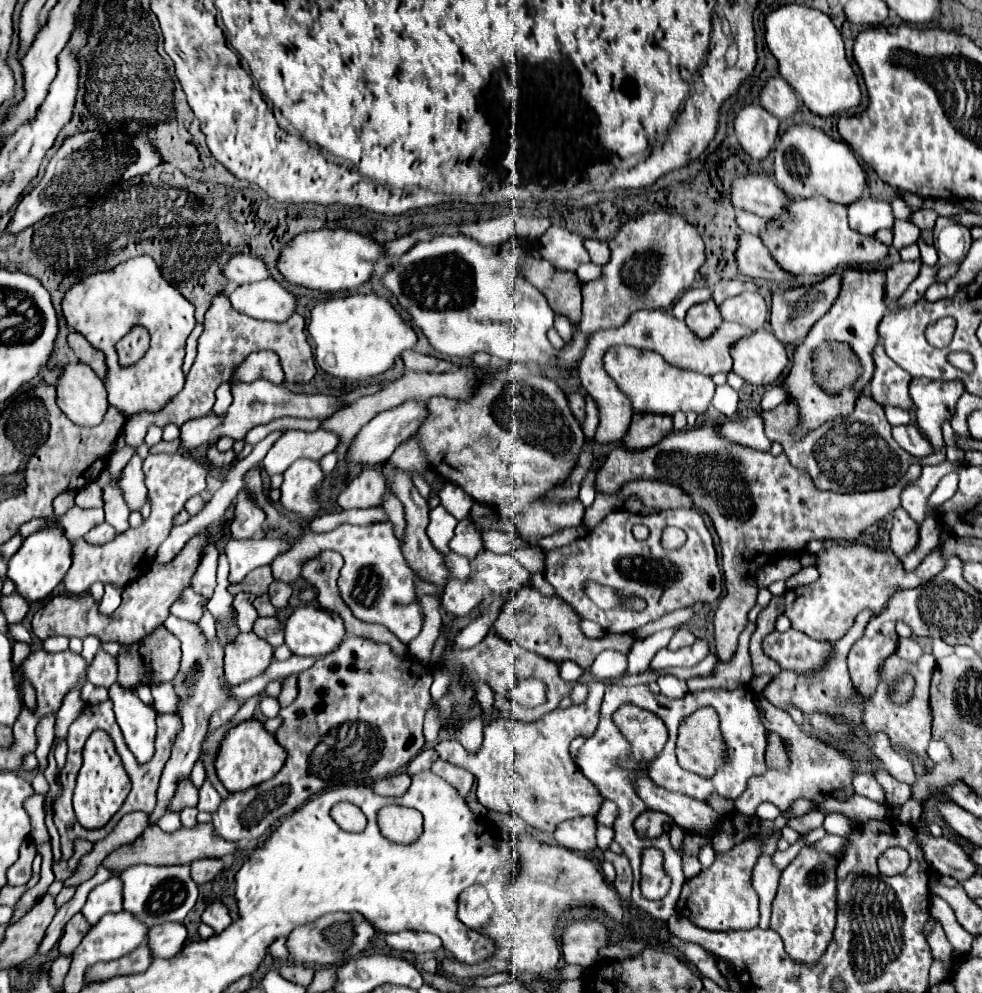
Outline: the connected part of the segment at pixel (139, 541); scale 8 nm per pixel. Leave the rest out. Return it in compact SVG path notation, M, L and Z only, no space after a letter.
M180 452L174 454L148 454L144 460L144 484L148 488L148 500L152 502L152 514L140 528L130 528L128 532L116 534L114 540L96 546L88 544L84 540L74 542L76 544L76 556L72 558L72 568L68 570L64 578L64 586L70 594L80 596L82 592L88 592L88 588L94 582L114 582L118 586L126 586L128 582L136 580L140 574L144 574L156 556L158 546L168 538L174 516L184 508L186 500L200 494L206 488L206 468L194 462L192 458L182 456Z

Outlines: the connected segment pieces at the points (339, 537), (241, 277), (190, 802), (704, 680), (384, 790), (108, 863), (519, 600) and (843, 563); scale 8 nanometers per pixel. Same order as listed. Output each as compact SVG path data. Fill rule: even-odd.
M392 522L372 526L340 524L330 532L306 532L300 538L300 542L292 548L292 552L284 552L272 562L274 580L282 580L286 584L296 582L300 578L302 562L310 560L312 556L318 556L322 550L334 550L342 554L344 568L340 570L338 588L342 600L358 620L386 626L390 632L398 636L400 642L412 642L420 634L422 612L414 588L416 574L406 564L400 552L400 544L394 536Z
M240 254L224 266L224 276L228 280L234 280L236 284L252 284L270 278L270 272L260 258Z
M186 776L176 786L176 792L174 792L172 800L168 802L168 810L182 812L186 806L196 806L196 804L198 804L198 788L194 788L190 776Z
M748 624L740 634L738 648L732 660L718 662L718 666L708 676L691 678L687 681L689 691L696 692L710 688L740 688L748 686L752 680L752 662L748 656L748 640L756 624Z
M402 772L402 774L388 776L388 778L380 780L380 782L374 782L372 788L376 792L380 792L380 796L404 796L408 792L410 784L412 784L410 776L406 772Z
M198 824L196 828L180 828L176 832L162 832L158 826L148 826L134 842L124 844L110 852L104 858L104 866L114 874L120 876L128 866L134 864L152 864L152 866L168 866L168 864L192 864L200 858L224 858L234 854L236 848L232 844L224 844L224 840L216 840L212 836L212 824Z
M530 586L512 594L512 598L502 606L492 628L498 636L506 638L508 642L516 642L524 650L532 650L556 662L572 660L582 668L590 668L594 658L606 648L627 653L632 645L633 637L627 633L607 634L605 638L588 638L584 636L580 622L582 622L580 614L572 610L568 602L564 602L558 596L544 596L540 590Z
M858 542L836 544L820 552L820 564L816 566L820 570L820 578L814 584L784 592L784 614L790 618L794 630L800 630L815 640L840 640L862 610L870 608L880 612L894 590L916 588L942 572L944 566L946 560L940 548L930 552L912 574L906 574L900 560L896 560L890 550L880 550L878 546L864 546ZM786 594L794 600L786 602Z

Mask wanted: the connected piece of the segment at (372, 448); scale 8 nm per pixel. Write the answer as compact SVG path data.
M406 400L404 404L400 404L400 406L394 406L394 408L390 408L390 410L384 410L384 412L380 412L378 416L374 416L360 432L358 432L358 436L354 438L354 442L352 442L352 446L350 446L350 450L348 450L348 454L346 454L346 458L352 462L352 464L360 464L360 462L370 462L370 464L374 464L374 462L386 462L390 456L392 456L392 452L398 448L398 444L402 444L404 440L408 440L422 424L424 424L424 420L430 416L428 414L430 410L428 410L428 404L422 404L422 402L418 402L418 400Z

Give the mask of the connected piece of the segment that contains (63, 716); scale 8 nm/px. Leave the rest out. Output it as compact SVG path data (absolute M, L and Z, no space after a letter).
M76 686L76 688L72 688L72 690L64 696L62 708L58 710L58 716L56 716L56 740L54 740L54 744L58 744L58 742L66 736L68 726L72 724L74 718L80 716L80 712L82 712L82 708L84 708L84 702L82 702L82 698L80 698L80 690L82 690L82 688Z

